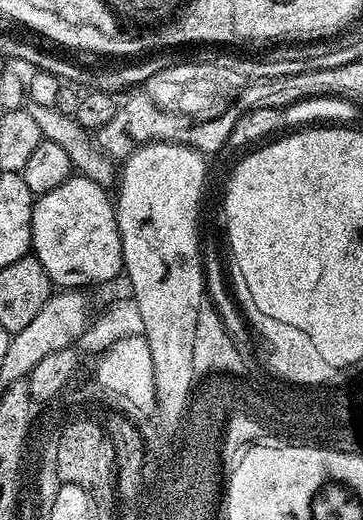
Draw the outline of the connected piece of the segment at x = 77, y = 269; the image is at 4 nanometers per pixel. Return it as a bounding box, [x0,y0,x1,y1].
[31,176,125,288]

